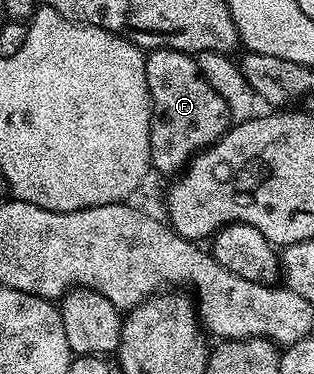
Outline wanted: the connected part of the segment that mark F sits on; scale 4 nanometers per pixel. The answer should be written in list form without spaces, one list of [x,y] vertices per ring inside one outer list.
[[[156,48],[146,53],[145,74],[151,95],[151,166],[157,173],[178,173],[187,167],[188,160],[211,144],[216,144],[229,127],[225,99],[209,86],[202,76],[194,55],[168,48]]]

